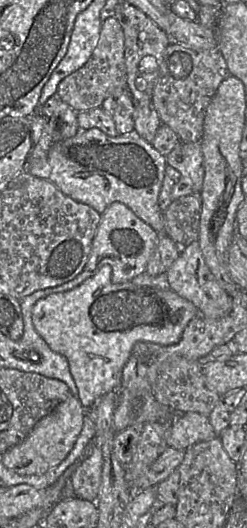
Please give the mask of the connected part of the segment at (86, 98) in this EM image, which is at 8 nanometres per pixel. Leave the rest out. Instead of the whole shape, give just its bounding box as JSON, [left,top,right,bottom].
[56,17,136,135]

